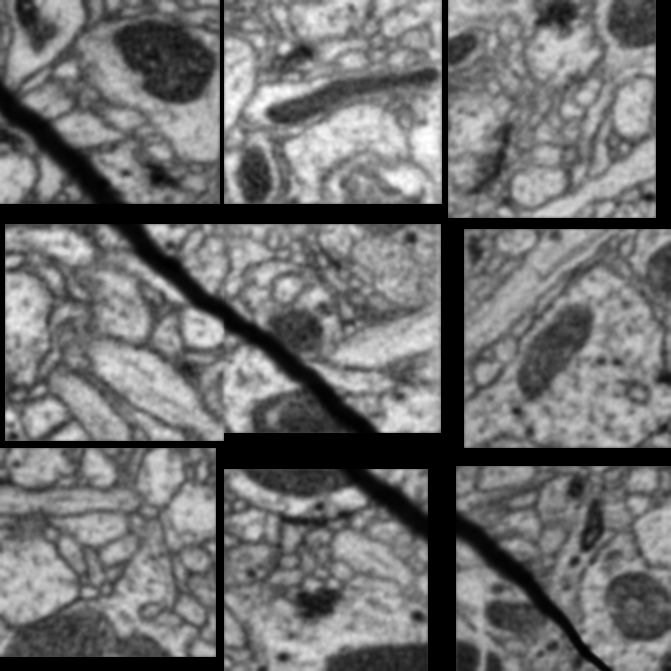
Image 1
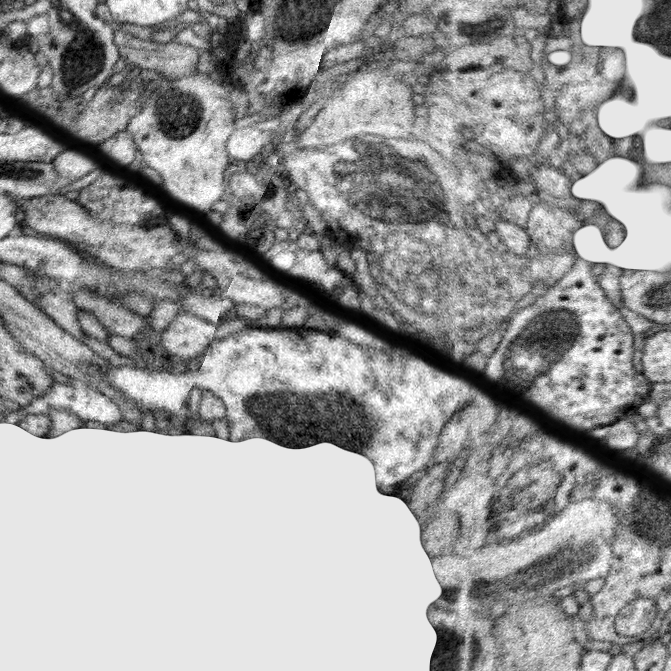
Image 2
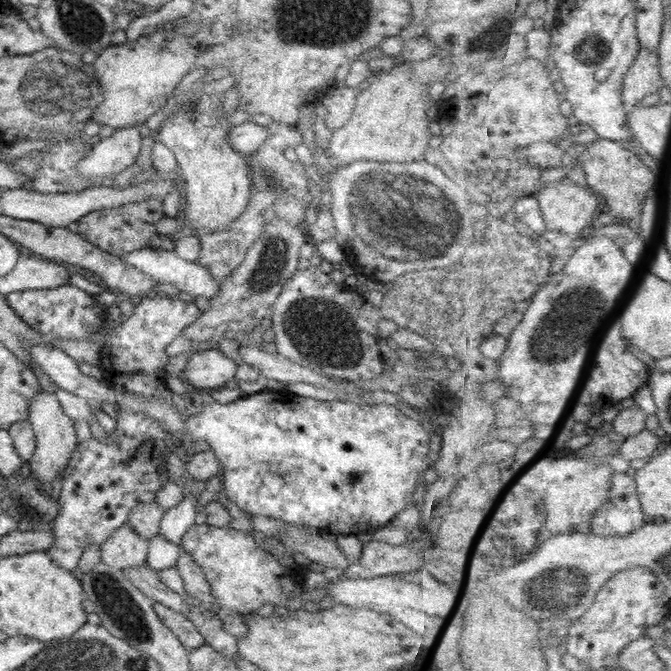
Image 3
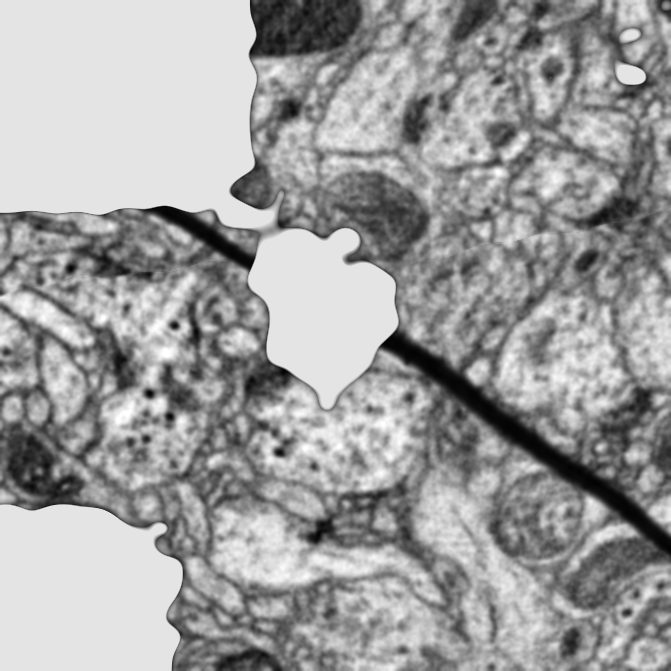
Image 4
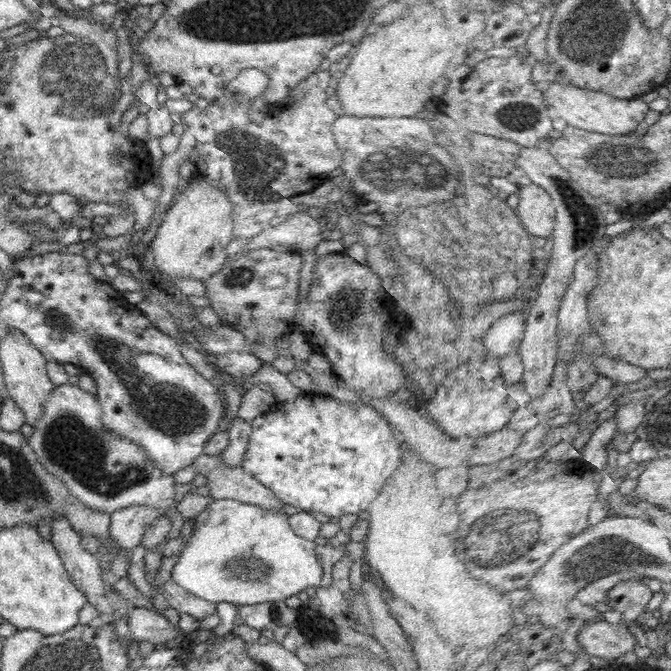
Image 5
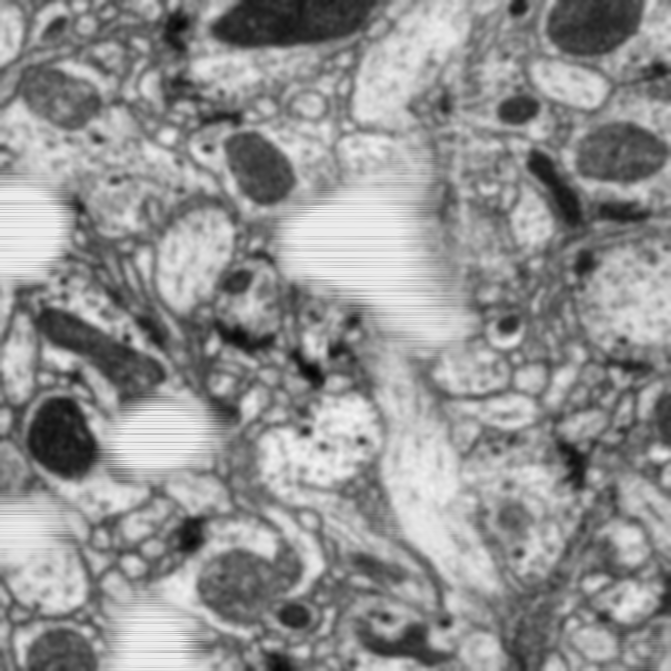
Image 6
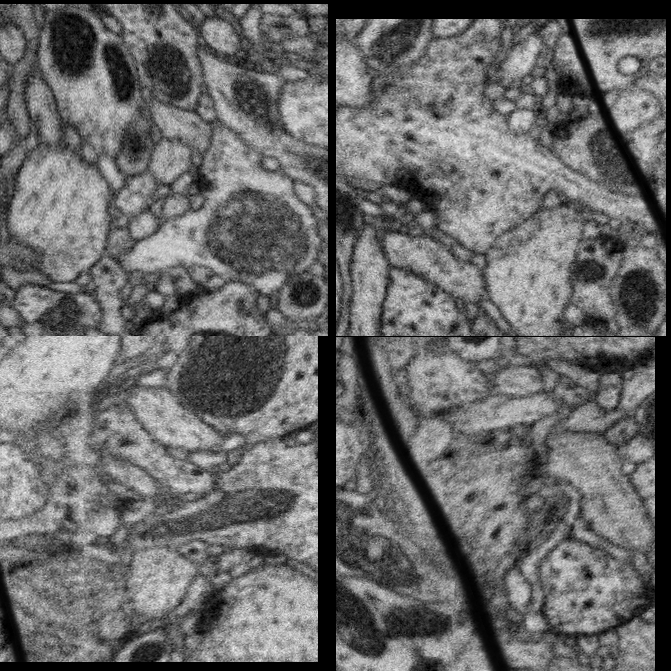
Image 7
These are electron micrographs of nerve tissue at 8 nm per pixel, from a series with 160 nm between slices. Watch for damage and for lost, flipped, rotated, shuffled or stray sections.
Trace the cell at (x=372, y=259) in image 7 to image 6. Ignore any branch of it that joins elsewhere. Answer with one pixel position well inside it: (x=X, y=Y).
(x=19, y=356)

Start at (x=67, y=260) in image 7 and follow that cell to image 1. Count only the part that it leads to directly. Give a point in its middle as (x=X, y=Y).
(x=28, y=581)

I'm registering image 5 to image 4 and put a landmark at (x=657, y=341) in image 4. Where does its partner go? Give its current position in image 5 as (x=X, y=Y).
(x=654, y=316)

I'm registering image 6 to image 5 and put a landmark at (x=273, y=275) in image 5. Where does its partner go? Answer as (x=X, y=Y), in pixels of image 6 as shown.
(x=265, y=286)

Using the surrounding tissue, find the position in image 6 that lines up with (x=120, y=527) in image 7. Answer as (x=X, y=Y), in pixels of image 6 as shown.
(x=491, y=185)

